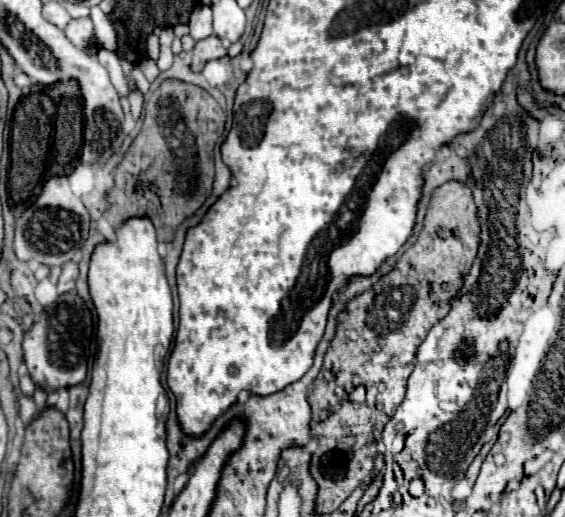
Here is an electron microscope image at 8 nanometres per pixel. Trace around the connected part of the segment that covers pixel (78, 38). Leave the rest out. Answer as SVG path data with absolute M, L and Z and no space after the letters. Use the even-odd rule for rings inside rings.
M91 17L71 19L69 25L65 27L65 35L73 45L85 47L93 37L93 21L91 21Z

